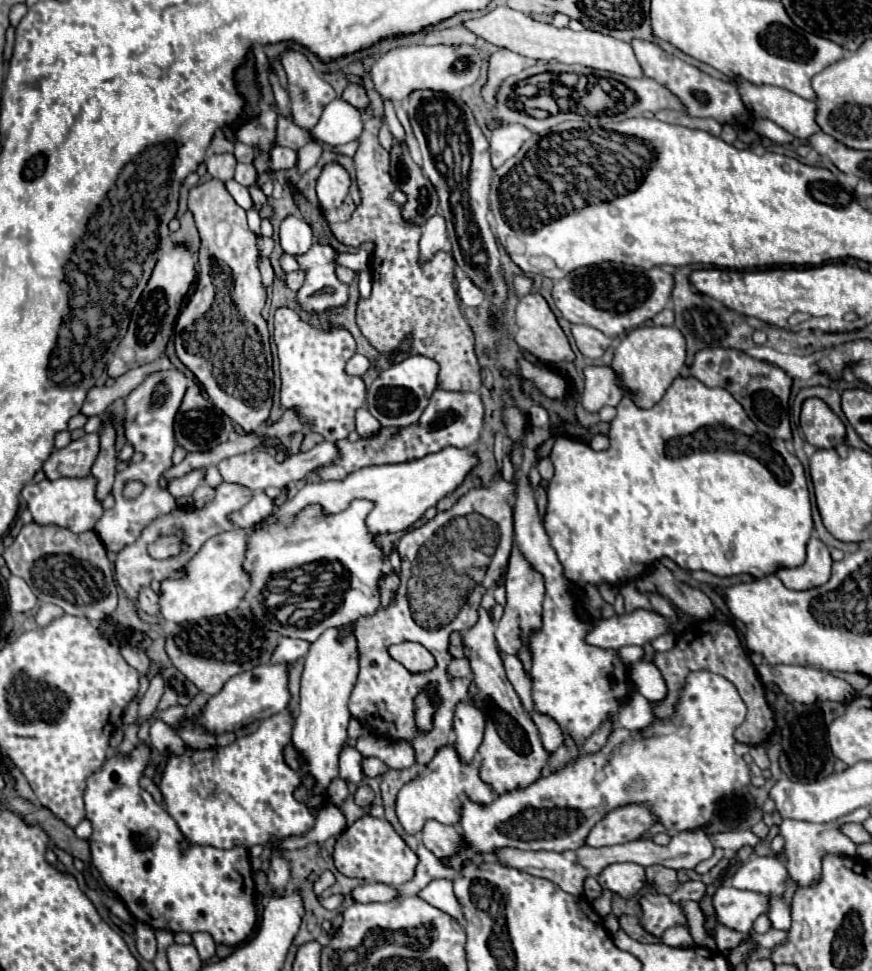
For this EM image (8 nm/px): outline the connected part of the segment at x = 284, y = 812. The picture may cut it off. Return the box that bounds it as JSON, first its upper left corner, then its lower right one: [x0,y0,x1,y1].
[160,711,314,849]

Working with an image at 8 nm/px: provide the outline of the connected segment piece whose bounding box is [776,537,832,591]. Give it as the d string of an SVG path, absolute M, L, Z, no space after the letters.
M810 537L806 547L806 563L794 569L780 569L776 577L784 583L784 587L804 591L824 585L830 579L830 567L832 559L828 547L818 537Z

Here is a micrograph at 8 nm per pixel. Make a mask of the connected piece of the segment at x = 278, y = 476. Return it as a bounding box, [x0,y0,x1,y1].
[218,443,338,491]

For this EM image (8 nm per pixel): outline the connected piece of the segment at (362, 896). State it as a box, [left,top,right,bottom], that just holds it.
[350,883,400,903]

